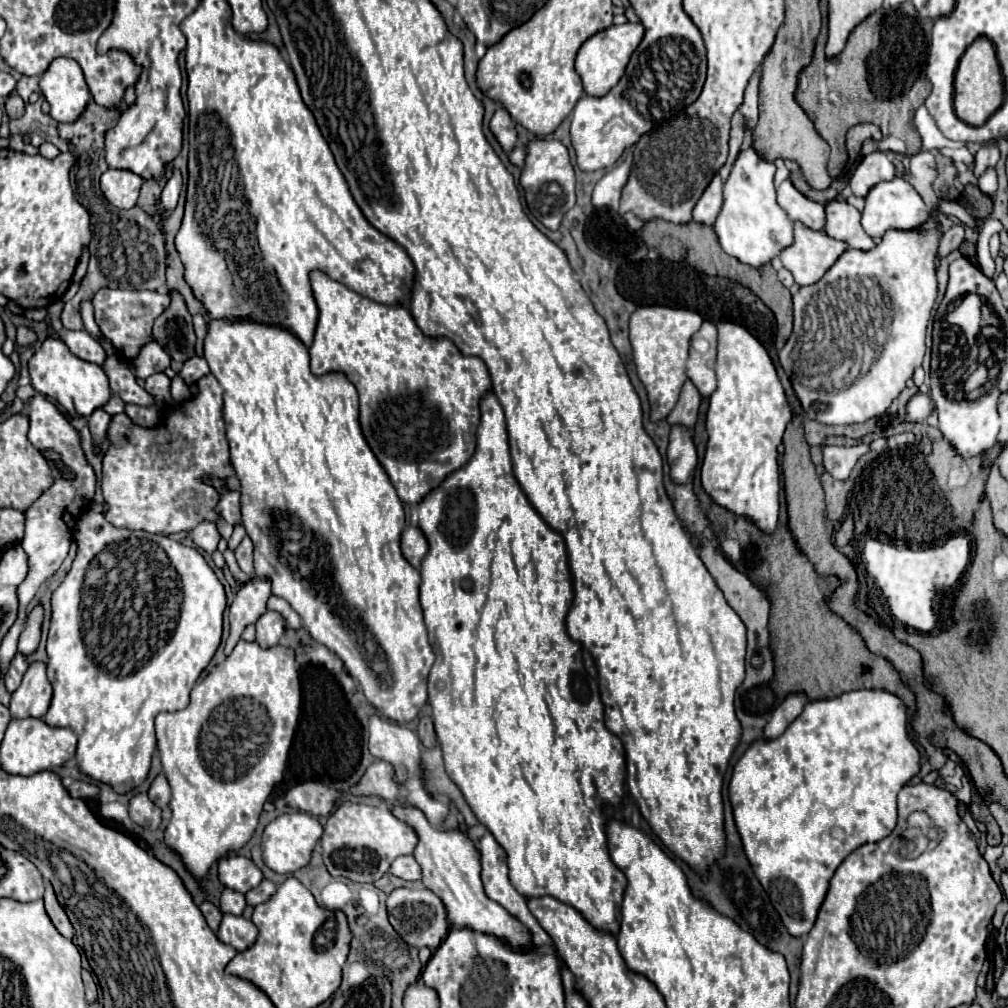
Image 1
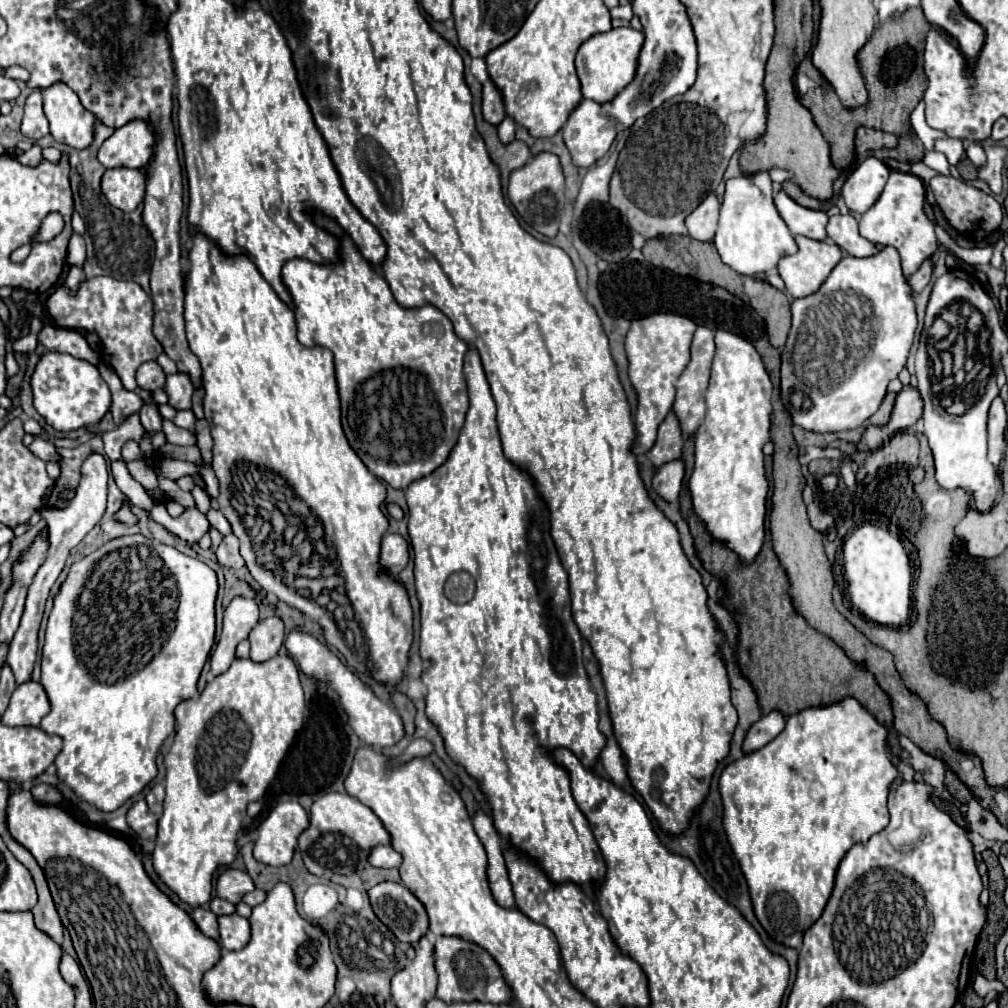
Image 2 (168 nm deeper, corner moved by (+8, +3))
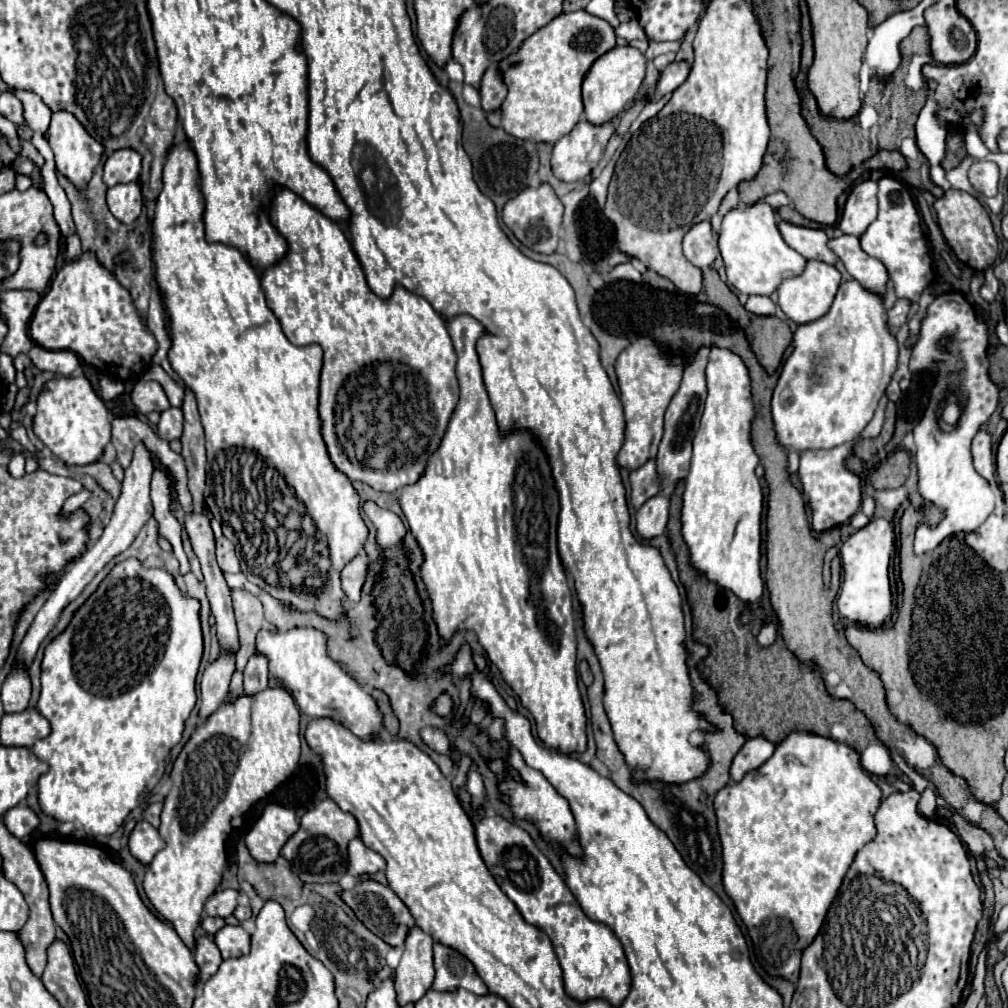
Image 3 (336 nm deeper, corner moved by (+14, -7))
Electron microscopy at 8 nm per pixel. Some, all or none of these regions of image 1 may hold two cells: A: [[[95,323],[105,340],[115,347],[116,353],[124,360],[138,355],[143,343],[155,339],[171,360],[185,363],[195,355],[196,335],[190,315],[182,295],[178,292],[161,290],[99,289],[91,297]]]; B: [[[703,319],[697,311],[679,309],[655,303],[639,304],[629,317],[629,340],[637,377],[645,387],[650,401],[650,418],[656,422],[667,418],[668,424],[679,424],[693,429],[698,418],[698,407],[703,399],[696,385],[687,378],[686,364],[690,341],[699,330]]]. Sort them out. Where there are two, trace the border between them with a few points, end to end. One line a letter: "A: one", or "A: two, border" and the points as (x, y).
A: two, border (169, 292), (169, 304), (153, 321), (151, 331), (153, 337)
B: two, border (686, 377), (679, 390), (677, 400), (667, 414), (667, 417)

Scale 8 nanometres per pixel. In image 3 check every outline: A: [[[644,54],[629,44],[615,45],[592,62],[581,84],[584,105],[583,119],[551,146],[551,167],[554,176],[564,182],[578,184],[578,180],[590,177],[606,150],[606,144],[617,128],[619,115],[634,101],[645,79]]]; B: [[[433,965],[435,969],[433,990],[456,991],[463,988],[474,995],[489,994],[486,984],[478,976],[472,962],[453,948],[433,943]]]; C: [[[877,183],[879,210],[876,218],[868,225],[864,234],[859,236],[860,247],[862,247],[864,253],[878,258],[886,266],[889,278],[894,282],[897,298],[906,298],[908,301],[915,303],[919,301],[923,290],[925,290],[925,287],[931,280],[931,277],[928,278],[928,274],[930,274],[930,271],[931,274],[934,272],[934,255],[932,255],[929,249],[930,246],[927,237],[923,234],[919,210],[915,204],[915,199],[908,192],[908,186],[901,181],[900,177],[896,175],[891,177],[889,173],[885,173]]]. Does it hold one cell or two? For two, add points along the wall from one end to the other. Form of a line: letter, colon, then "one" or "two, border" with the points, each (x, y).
A: two, border (583, 119), (585, 118), (596, 124), (602, 123), (607, 119), (614, 118), (616, 120)
B: one
C: one

